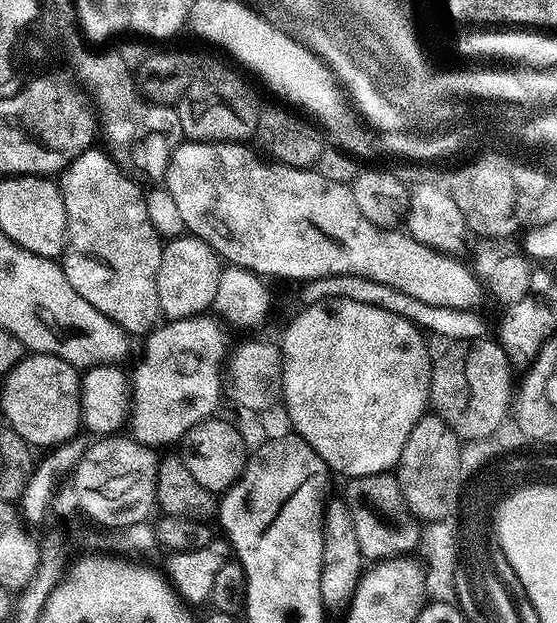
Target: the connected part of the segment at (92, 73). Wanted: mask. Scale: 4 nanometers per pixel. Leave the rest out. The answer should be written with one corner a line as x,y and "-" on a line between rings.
79,49
76,53
73,78
89,92
100,112
100,135
102,139
106,138
109,154
119,167
143,180
165,180
168,161
184,141
177,110
164,103
148,103
143,99
138,92
135,72
132,67
130,71
124,56
114,51
102,51
97,55
86,50

